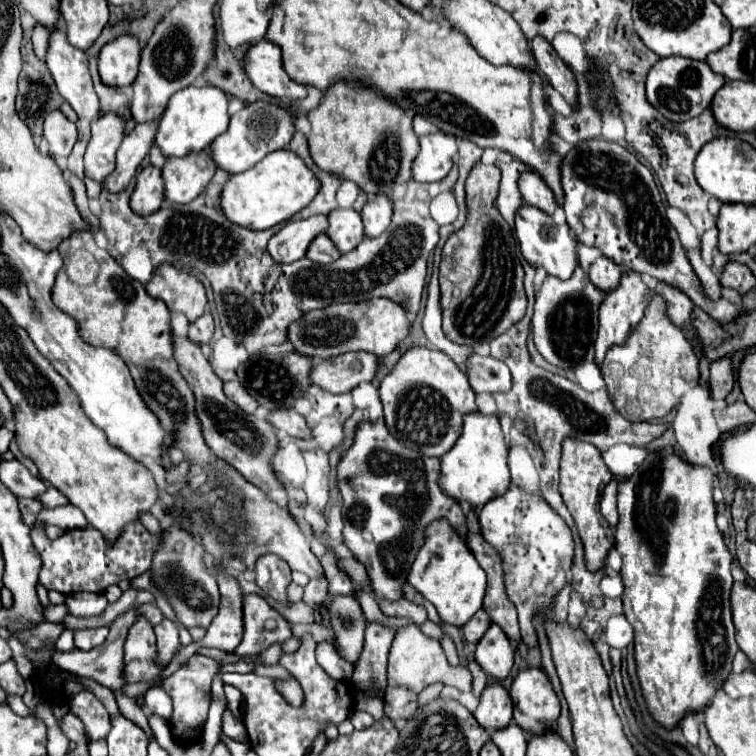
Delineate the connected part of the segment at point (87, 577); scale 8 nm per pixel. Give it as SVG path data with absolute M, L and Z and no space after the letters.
M137 520L123 526L119 538L115 538L113 544L109 544L103 538L103 534L99 534L99 530L95 530L93 526L65 530L63 536L55 540L51 540L41 526L33 526L31 540L43 562L39 582L45 588L53 588L61 594L105 592L109 584L117 584L121 580L133 580L135 576L151 568L151 554L155 548L153 534Z

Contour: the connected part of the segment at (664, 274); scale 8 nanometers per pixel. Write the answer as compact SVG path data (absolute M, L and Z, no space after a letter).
M585 140L577 144L561 160L561 186L565 192L563 210L567 214L567 224L571 226L575 238L581 244L599 248L603 256L623 266L623 270L649 274L657 278L659 282L665 282L683 290L695 302L695 306L703 308L717 322L735 322L735 318L739 318L739 314L745 312L745 306L737 306L729 302L727 298L719 298L717 302L713 302L703 294L703 288L699 286L699 278L695 278L695 272L691 270L691 264L681 248L677 230L669 224L665 216L665 206L661 202L659 188L653 182L653 174L627 148L615 142L607 142L607 140Z

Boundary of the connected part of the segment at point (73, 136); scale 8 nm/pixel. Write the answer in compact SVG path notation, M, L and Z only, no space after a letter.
M55 110L45 118L43 136L49 142L49 156L51 158L57 158L57 156L67 158L71 154L75 140L77 140L77 128L71 120L67 120L63 116L63 112Z

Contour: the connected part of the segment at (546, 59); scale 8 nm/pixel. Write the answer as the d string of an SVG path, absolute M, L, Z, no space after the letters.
M535 36L531 40L533 56L537 62L539 72L547 74L551 86L563 94L563 98L575 106L577 104L577 82L573 78L573 72L567 68L567 64L557 56L551 42L547 42L543 36Z

